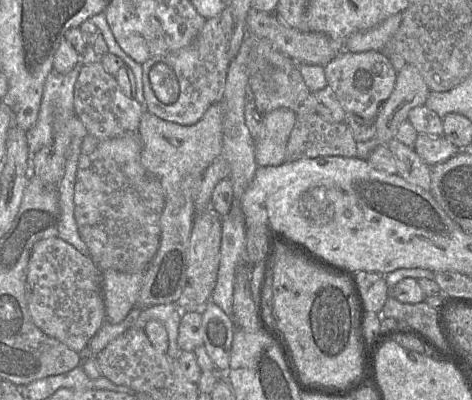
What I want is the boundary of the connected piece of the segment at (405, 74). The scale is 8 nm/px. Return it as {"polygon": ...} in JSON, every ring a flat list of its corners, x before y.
{"polygon":[[407,63,397,73,394,89,376,117,376,138,381,145,395,139,398,127,407,120,409,111,425,105,429,92,428,85,414,65]]}

